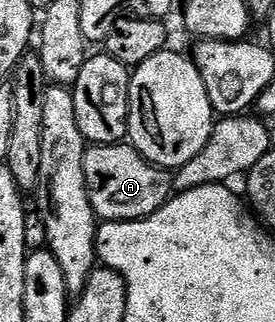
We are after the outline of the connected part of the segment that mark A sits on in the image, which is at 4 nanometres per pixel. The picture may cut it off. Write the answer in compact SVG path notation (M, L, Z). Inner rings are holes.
M92 144L84 151L84 171L90 204L104 222L137 222L168 203L174 194L169 171L147 162L130 144Z

